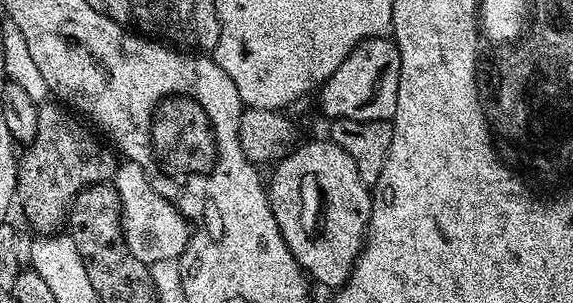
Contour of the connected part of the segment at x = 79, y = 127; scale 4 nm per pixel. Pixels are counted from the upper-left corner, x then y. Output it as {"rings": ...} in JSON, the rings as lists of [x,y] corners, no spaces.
{"rings":[[[59,106],[41,108],[39,130],[32,144],[20,153],[17,170],[19,208],[21,204],[24,219],[34,233],[56,233],[60,229],[57,227],[66,223],[73,200],[97,178],[97,150],[91,146],[92,135],[80,119],[67,122],[67,110],[59,114]]]}

